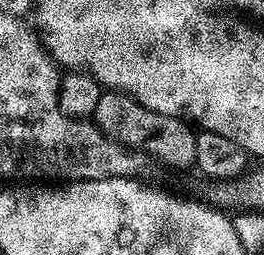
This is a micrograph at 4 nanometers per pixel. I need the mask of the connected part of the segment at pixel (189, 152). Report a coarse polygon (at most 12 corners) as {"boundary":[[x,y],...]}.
{"boundary":[[101,92],[94,124],[110,140],[195,166],[197,130],[130,95]]}

